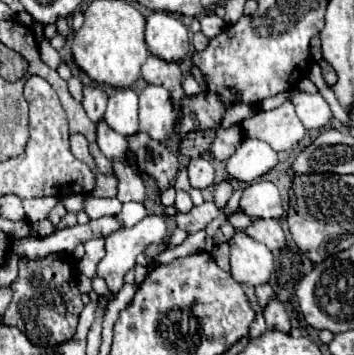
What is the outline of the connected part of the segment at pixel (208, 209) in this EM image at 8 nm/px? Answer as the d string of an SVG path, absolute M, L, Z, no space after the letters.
M204 202L202 206L194 206L188 214L176 214L172 206L164 208L164 212L168 216L172 216L176 220L178 228L184 230L184 232L188 232L188 234L194 234L194 232L206 228L220 214L220 210L212 202Z

